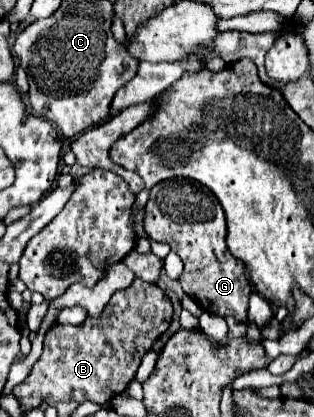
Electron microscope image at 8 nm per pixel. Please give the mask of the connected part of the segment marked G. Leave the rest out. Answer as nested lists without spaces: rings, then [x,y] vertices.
[[[172,178],[150,190],[144,212],[144,230],[156,242],[170,244],[184,262],[180,284],[206,312],[248,320],[248,298],[252,286],[242,260],[234,258],[226,246],[226,216],[218,198],[200,182]]]

